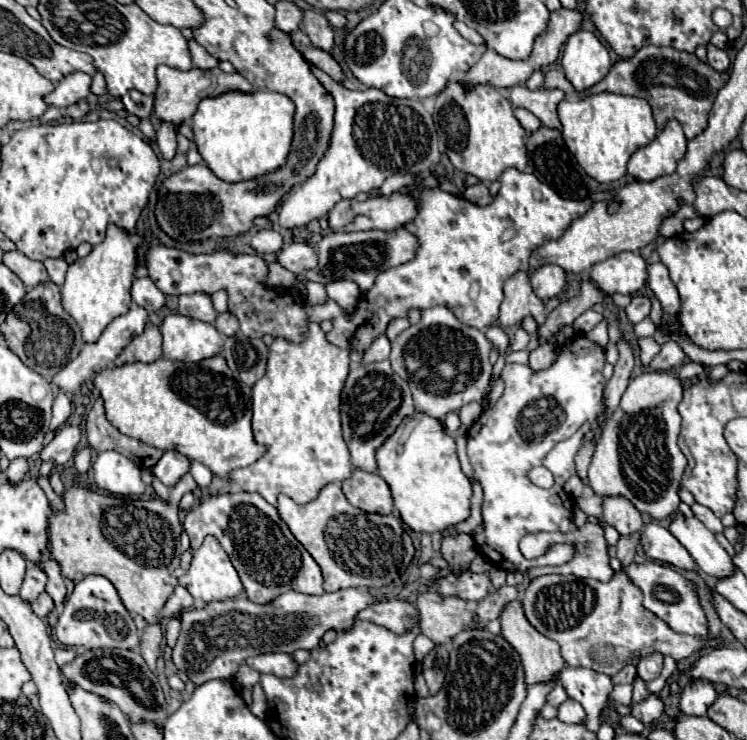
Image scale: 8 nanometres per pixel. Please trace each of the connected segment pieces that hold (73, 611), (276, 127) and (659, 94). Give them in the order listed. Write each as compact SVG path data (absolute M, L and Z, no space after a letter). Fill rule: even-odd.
M86 576L78 582L64 602L64 612L58 616L56 624L56 638L64 646L82 646L86 650L92 648L124 648L136 650L140 646L140 636L130 618L128 610L124 608L122 600L118 598L116 588L104 576Z
M256 90L256 92L224 92L224 96L214 96L202 100L198 110L192 116L192 132L194 144L202 154L208 168L226 182L240 182L262 176L266 172L276 170L286 162L292 142L292 118L294 118L294 104L288 96L270 92L270 90Z
M644 46L634 56L626 60L618 60L608 76L594 84L592 88L584 92L576 92L572 84L566 80L562 70L546 70L544 72L544 84L542 88L558 88L565 94L572 93L578 98L586 98L590 94L598 92L614 92L624 96L638 96L644 98L652 106L654 122L658 130L664 128L664 124L670 118L676 118L686 136L694 138L706 128L710 106L716 98L716 92L728 82L728 72L714 72L714 68L702 60L696 58L696 54L690 52L678 52L674 48L658 48L658 46Z

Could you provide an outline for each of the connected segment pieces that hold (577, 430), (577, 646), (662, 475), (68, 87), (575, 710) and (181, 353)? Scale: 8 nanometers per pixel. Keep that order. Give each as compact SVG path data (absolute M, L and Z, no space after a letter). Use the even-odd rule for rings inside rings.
M574 336L558 350L558 360L548 370L534 372L522 364L504 366L504 370L500 374L504 380L504 394L492 408L482 412L478 422L474 422L474 426L468 432L468 460L484 488L484 502L482 502L484 530L480 534L474 534L474 542L492 566L502 568L506 572L514 572L514 570L526 572L528 568L534 566L534 562L522 558L522 554L518 550L518 542L524 534L554 532L554 530L568 532L570 530L570 526L572 526L570 514L572 514L574 502L564 492L564 482L572 474L576 474L574 458L576 458L576 452L582 444L586 430L592 424L592 412L594 412L594 420L600 414L602 392L608 382L602 374L604 364L606 364L604 350L600 350L598 344L586 340L584 336ZM526 406L530 406L530 410L532 410L532 414L528 418L524 418L524 414L522 414L522 410ZM534 466L546 466L554 474L556 482L552 488L544 490L544 488L534 486L528 480L528 472Z
M616 574L610 582L576 576L540 576L528 584L522 606L538 632L560 644L568 666L584 666L608 676L614 676L626 664L638 664L642 656L652 652L684 660L700 654L704 648L726 646L722 638L698 638L670 630L668 624L642 608L642 592L622 574Z
M646 370L632 378L620 406L602 430L588 466L590 488L600 496L624 496L640 512L662 520L678 510L678 486L686 468L686 456L678 448L678 404L684 384L676 372Z
M74 72L64 76L64 80L56 82L54 90L44 96L44 102L48 106L56 108L68 108L70 104L76 104L78 100L86 98L90 94L90 76L84 72Z
M566 700L564 704L558 706L558 718L566 724L582 724L584 718L586 718L586 712L574 700Z
M168 314L160 326L164 358L200 362L222 352L222 336L208 322L182 314Z

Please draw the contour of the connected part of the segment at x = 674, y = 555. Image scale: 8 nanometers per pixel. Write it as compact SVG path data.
M654 522L646 524L642 530L642 548L648 558L672 564L680 570L694 570L696 562L688 554L688 550L670 534L668 528L658 526Z

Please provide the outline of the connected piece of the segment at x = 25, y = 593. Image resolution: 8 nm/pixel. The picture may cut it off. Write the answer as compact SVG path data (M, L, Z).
M28 564L26 576L24 576L24 582L22 582L22 590L20 590L22 600L26 600L26 602L36 600L36 596L40 592L44 592L46 580L48 580L48 576L44 576L42 568L36 568L36 564Z

